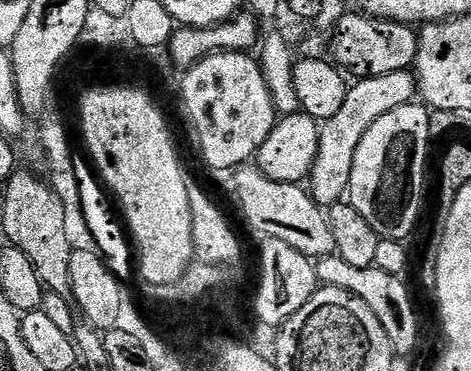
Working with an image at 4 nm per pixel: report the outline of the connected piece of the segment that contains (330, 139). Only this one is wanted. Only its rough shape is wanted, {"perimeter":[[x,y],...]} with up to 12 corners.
{"perimeter":[[412,70],[360,78],[322,126],[311,192],[346,196],[355,151],[375,120],[412,104]]}

